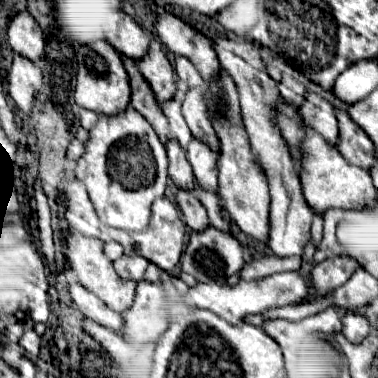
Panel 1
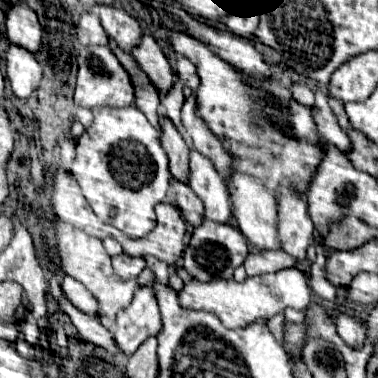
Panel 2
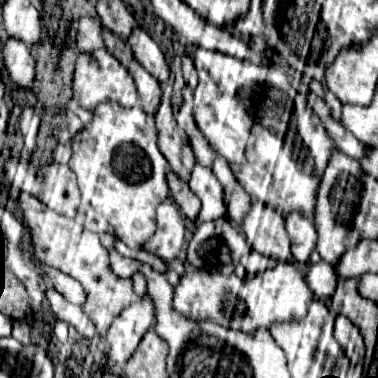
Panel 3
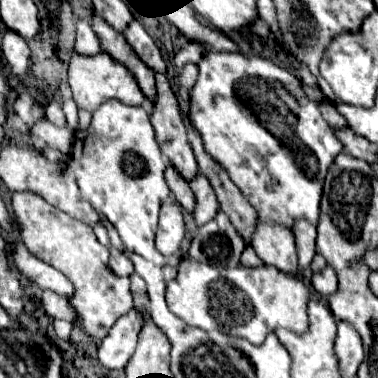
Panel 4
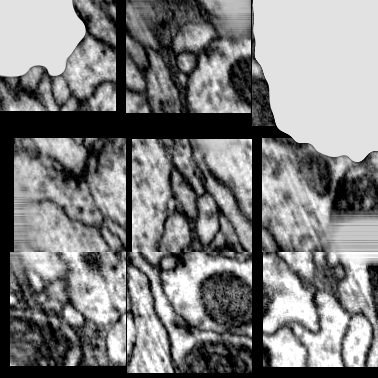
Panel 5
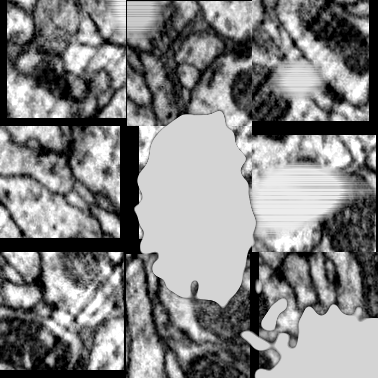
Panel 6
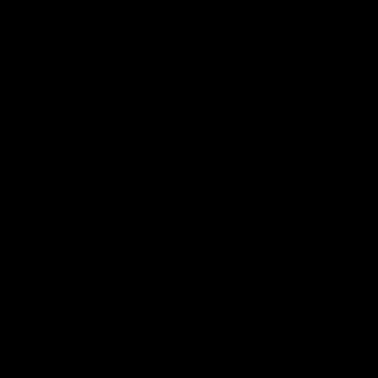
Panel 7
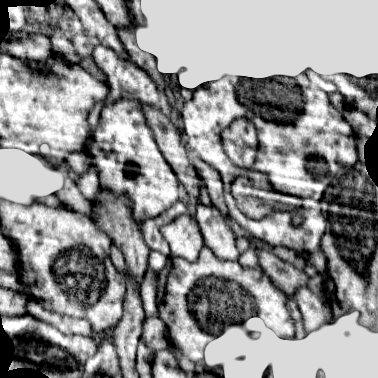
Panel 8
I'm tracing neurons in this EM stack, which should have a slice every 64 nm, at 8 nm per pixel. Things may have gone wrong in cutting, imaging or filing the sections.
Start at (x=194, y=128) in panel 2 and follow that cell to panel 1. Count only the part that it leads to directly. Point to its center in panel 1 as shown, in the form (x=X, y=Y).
(x=194, y=108)

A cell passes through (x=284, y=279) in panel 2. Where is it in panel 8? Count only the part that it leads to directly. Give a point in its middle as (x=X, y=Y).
(x=213, y=304)

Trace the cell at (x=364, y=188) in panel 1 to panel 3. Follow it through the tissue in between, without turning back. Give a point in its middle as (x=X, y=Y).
(x=350, y=207)

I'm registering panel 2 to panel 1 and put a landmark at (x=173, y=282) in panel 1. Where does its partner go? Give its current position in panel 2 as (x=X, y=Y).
(x=173, y=282)

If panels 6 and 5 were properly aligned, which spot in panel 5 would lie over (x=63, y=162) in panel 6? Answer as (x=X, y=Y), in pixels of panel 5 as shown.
(x=83, y=187)

